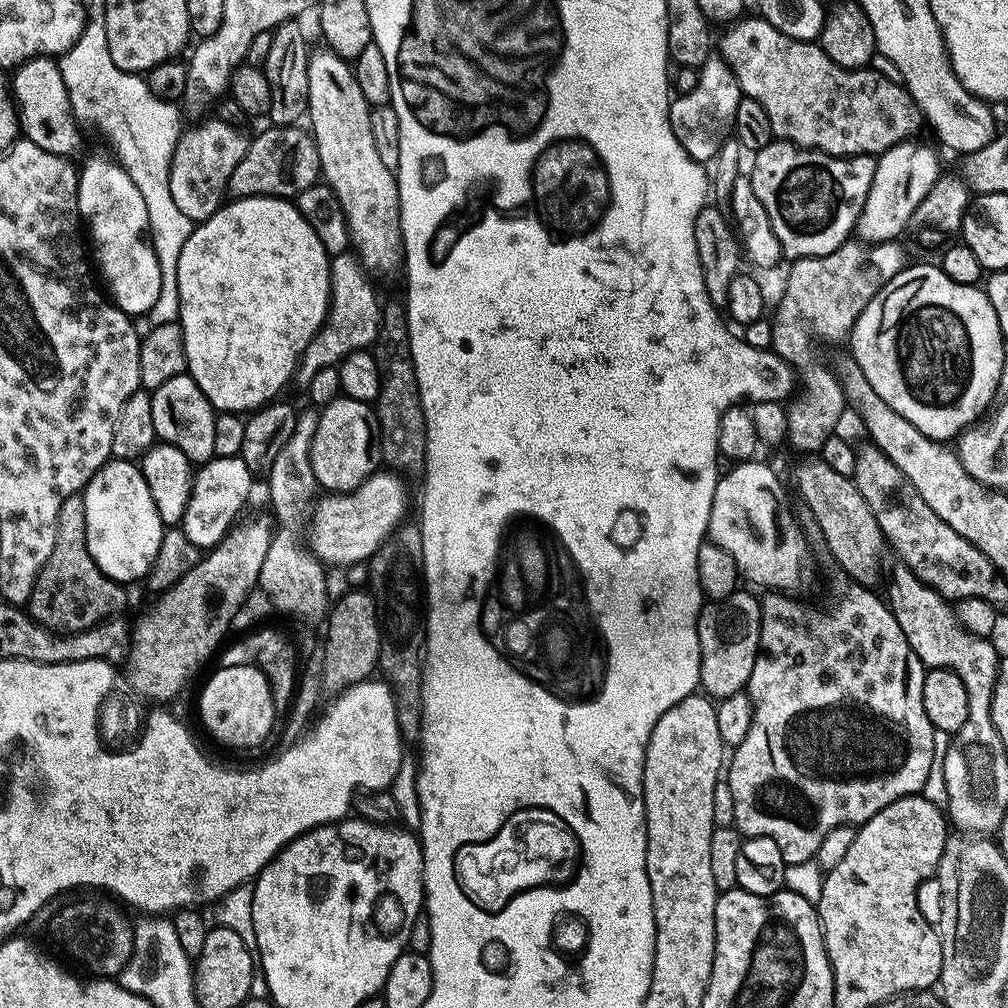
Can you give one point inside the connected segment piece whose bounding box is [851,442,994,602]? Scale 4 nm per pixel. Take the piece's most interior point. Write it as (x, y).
(938, 556)

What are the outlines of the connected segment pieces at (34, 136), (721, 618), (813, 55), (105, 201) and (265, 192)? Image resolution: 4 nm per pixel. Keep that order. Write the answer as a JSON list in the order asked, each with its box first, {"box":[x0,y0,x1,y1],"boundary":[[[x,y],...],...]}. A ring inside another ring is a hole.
[{"box":[10,55,80,157],"boundary":[[[45,55],[34,56],[24,61],[10,76],[10,91],[18,105],[18,119],[23,139],[42,146],[50,154],[71,157],[72,151],[80,144],[78,121],[72,112],[66,82],[62,82],[60,65]]]},{"box":[698,590,760,701],"boundary":[[[738,590],[734,594],[730,594],[721,600],[708,600],[704,607],[700,609],[698,614],[698,642],[700,643],[700,688],[703,689],[709,697],[715,698],[717,701],[725,700],[727,696],[733,696],[739,692],[745,691],[750,682],[750,674],[754,674],[754,662],[756,655],[760,653],[760,605],[759,599],[755,600],[750,593],[744,590]]]},{"box":[718,18,922,156],"boundary":[[[763,18],[741,19],[741,24],[733,23],[724,41],[719,41],[718,56],[736,76],[740,91],[754,98],[766,110],[770,118],[773,137],[795,144],[797,148],[814,148],[831,156],[876,156],[893,148],[895,144],[905,143],[916,131],[922,128],[920,108],[904,85],[891,75],[883,76],[872,72],[871,67],[843,68],[838,66],[821,50],[819,43],[811,40],[791,40],[770,22]]]},{"box":[78,159,162,318],"boundary":[[[115,159],[92,160],[79,169],[78,206],[86,232],[92,235],[90,252],[108,283],[111,303],[133,318],[143,317],[158,302],[162,290],[162,274],[156,251],[152,248],[146,202],[130,182],[130,174]],[[96,255],[96,260],[95,256]]]},{"box":[228,126,321,198],"boundary":[[[268,126],[265,132],[260,132],[251,137],[248,150],[242,162],[234,166],[234,174],[230,174],[228,192],[233,197],[243,198],[245,196],[279,196],[281,198],[292,198],[297,194],[307,193],[308,187],[315,180],[321,179],[320,159],[318,158],[318,146],[312,138],[311,131],[300,129],[300,126]]]}]

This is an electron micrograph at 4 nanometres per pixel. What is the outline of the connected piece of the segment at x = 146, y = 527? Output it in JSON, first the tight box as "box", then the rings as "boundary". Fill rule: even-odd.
{"box":[83,459,166,586],"boundary":[[[109,459],[90,478],[83,490],[86,508],[86,546],[91,558],[106,576],[125,586],[131,580],[143,581],[148,567],[162,546],[166,526],[158,518],[158,506],[150,498],[150,486],[141,472],[139,463],[130,460]]]}

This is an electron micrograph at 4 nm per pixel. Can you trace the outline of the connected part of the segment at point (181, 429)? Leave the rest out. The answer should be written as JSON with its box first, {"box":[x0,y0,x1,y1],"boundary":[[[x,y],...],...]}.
{"box":[151,376,218,466],"boundary":[[[175,376],[170,378],[170,382],[162,382],[151,397],[157,441],[182,450],[182,454],[186,454],[186,458],[196,466],[207,464],[215,457],[214,428],[218,413],[192,376]]]}

